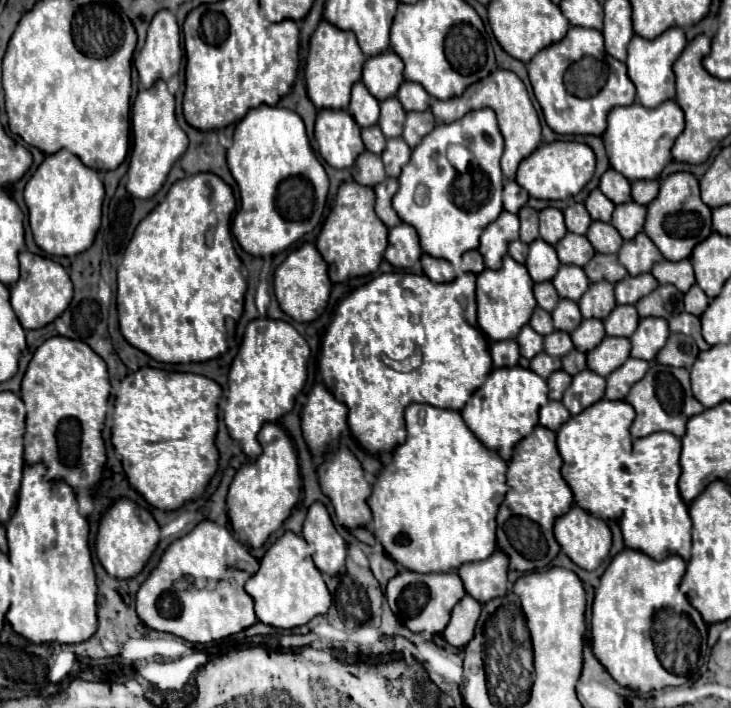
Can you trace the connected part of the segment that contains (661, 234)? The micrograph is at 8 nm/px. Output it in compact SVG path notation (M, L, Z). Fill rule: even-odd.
M677 172L667 176L661 182L659 196L647 204L647 222L645 228L649 228L649 236L663 254L665 260L685 260L691 256L695 244L699 240L705 240L711 236L711 208L701 200L699 196L699 184L693 174L689 172Z

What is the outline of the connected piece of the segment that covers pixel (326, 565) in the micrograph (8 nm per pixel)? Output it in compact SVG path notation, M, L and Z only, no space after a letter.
M321 502L309 506L305 524L297 536L307 540L307 552L323 574L335 576L345 572L347 544L335 530L329 512Z

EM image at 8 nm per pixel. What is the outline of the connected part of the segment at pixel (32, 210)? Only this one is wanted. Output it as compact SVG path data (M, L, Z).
M59 150L47 156L25 186L25 204L35 244L51 256L75 256L85 252L101 226L105 190L99 174L87 168L75 154Z

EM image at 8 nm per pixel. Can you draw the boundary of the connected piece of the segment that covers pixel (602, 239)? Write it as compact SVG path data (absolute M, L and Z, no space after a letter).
M593 222L589 226L587 240L593 244L595 252L607 252L607 254L617 254L623 244L623 238L619 236L619 232L605 222Z

